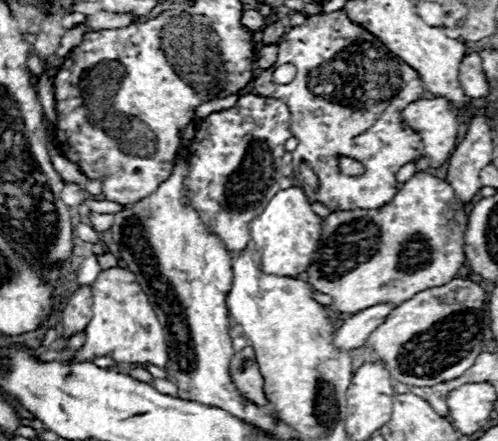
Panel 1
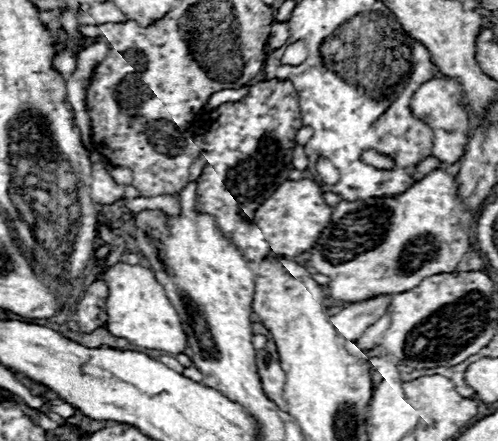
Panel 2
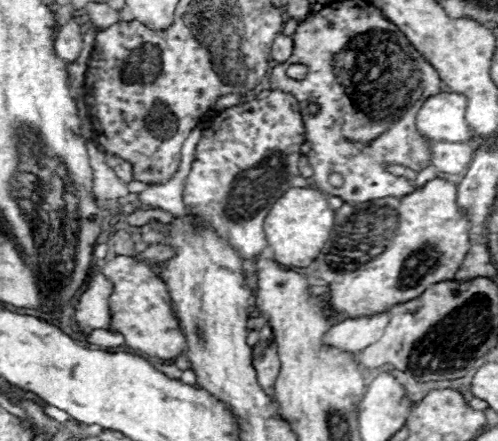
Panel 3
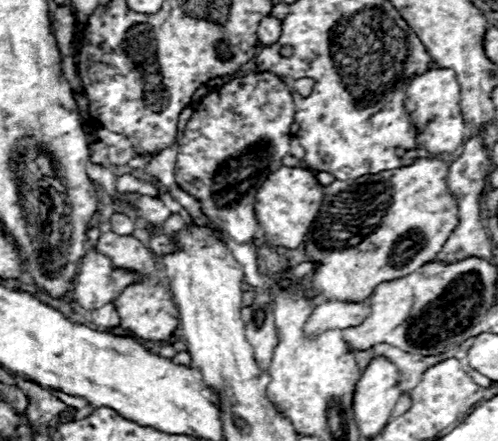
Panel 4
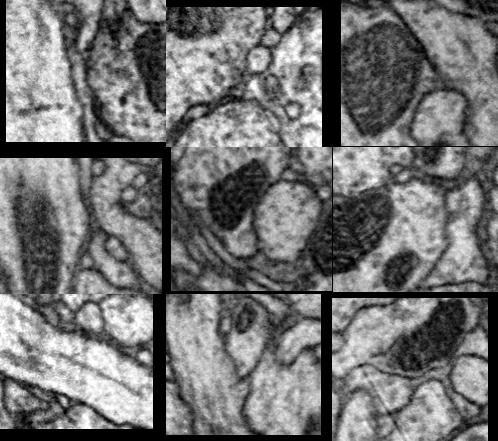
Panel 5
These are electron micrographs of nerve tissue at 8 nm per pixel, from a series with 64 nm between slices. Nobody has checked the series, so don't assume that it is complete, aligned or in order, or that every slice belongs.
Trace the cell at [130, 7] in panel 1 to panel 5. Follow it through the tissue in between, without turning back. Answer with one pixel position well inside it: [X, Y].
[151, 4]

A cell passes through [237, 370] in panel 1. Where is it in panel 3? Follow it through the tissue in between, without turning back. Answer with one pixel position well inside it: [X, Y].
[264, 354]

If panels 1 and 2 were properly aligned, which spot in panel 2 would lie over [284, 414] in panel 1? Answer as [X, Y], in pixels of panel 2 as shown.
[301, 421]

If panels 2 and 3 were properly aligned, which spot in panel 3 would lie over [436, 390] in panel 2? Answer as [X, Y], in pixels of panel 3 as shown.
[442, 404]

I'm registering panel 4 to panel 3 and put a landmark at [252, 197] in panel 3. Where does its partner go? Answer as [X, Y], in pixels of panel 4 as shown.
[244, 173]

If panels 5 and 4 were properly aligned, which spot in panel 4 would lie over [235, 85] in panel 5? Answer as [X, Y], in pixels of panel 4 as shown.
[245, 64]

